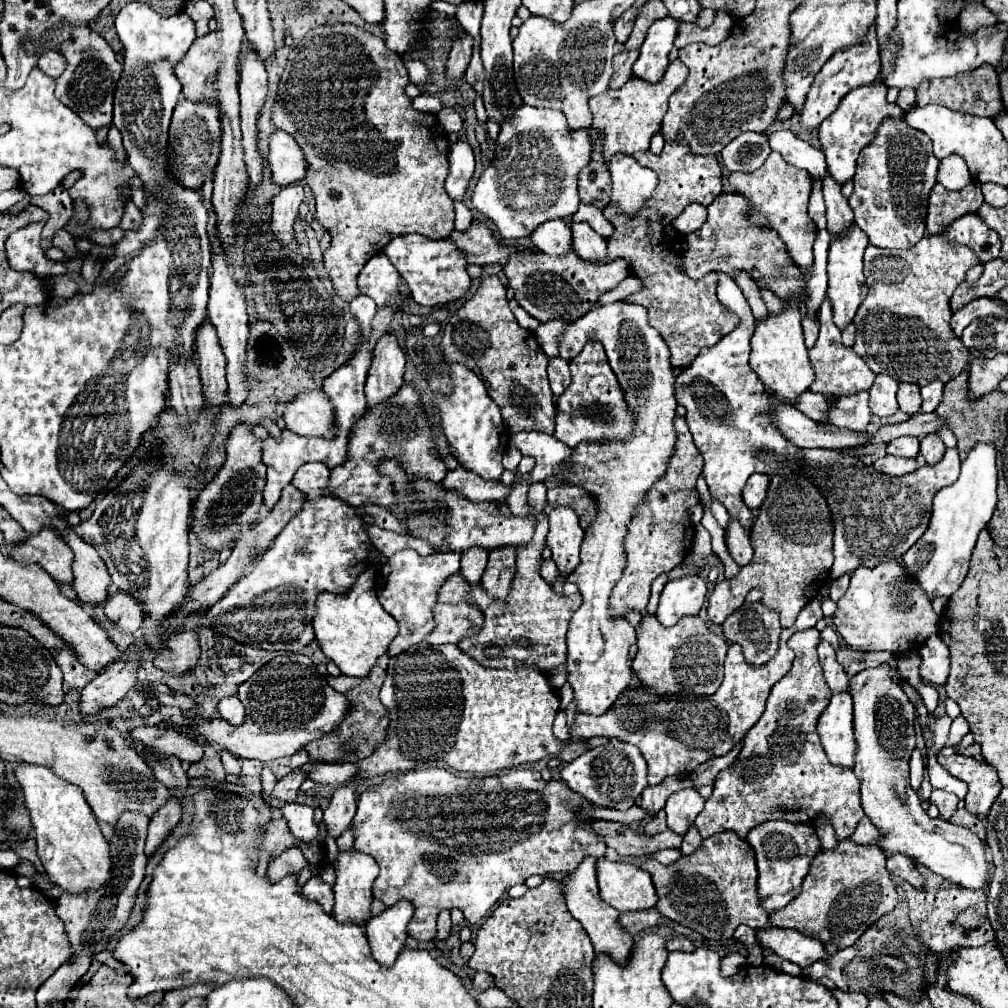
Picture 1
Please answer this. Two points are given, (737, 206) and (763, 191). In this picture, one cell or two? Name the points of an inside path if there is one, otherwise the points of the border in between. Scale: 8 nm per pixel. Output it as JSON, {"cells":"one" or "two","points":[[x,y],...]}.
{"cells":"two","points":[[733,191],[743,194],[745,199],[751,202],[753,206],[751,223],[770,227],[779,234],[779,239],[782,239],[784,243]]}

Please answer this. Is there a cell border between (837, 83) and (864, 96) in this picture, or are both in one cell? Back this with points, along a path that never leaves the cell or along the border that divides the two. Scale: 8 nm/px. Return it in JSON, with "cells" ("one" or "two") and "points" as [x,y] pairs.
{"cells":"two","points":[[818,129],[820,124],[836,111],[838,104],[848,92],[860,86],[869,86],[877,81]]}

